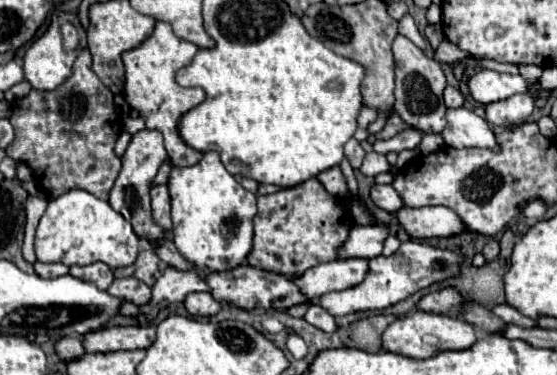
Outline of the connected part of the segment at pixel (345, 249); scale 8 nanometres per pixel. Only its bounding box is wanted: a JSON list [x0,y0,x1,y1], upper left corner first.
[337,225,387,259]

